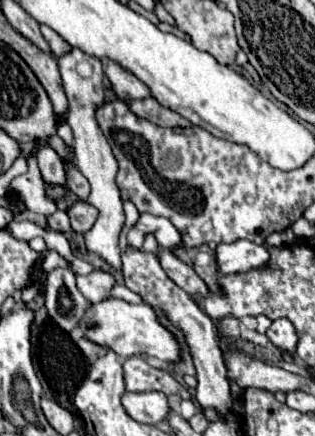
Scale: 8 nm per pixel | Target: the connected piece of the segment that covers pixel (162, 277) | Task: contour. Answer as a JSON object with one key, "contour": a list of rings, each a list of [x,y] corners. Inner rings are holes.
{"contour":[[[127,247],[127,251],[121,253],[121,261],[123,261],[123,277],[125,277],[125,285],[139,293],[143,297],[145,303],[149,303],[155,309],[163,309],[169,319],[183,329],[187,345],[191,349],[195,367],[197,367],[197,391],[195,391],[195,399],[203,409],[215,409],[219,419],[225,419],[231,409],[233,409],[233,401],[231,401],[231,389],[229,389],[229,379],[227,379],[227,369],[225,369],[225,361],[223,361],[223,351],[219,347],[217,335],[215,335],[215,327],[213,321],[209,319],[207,313],[203,313],[189,297],[189,293],[181,291],[181,287],[177,287],[161,269],[159,259],[155,257],[155,253],[145,253],[133,247]]]}

